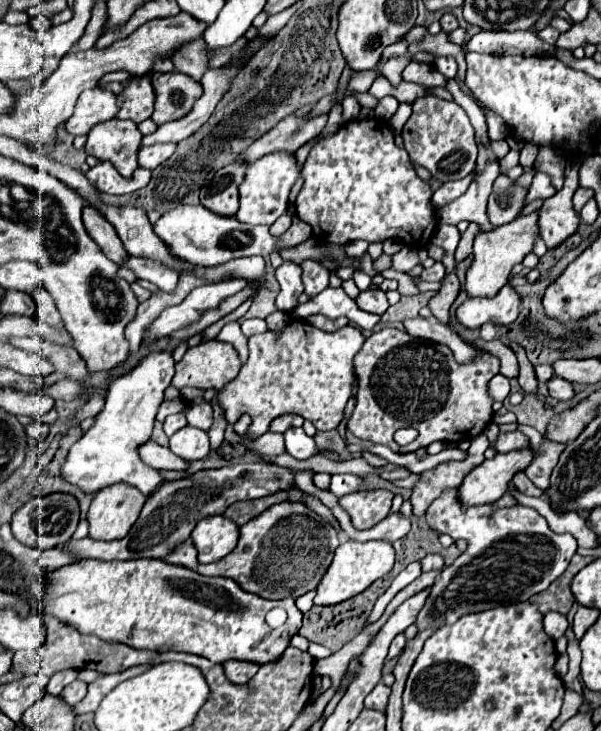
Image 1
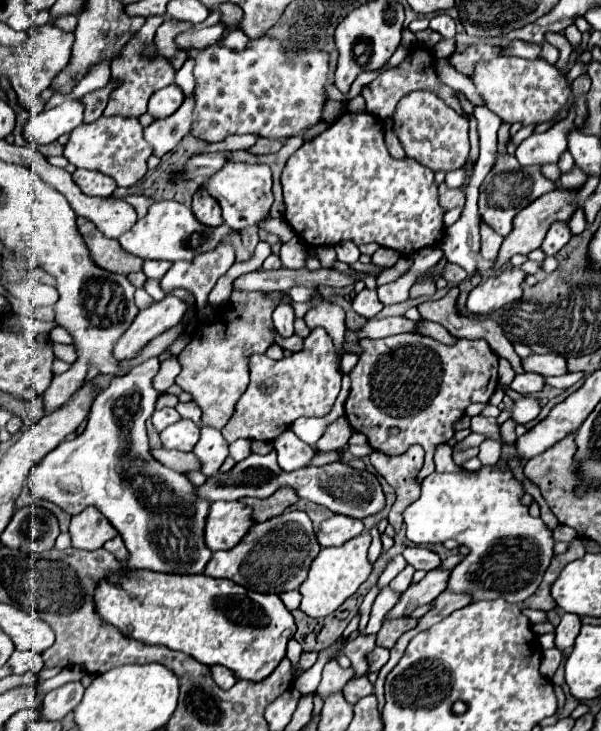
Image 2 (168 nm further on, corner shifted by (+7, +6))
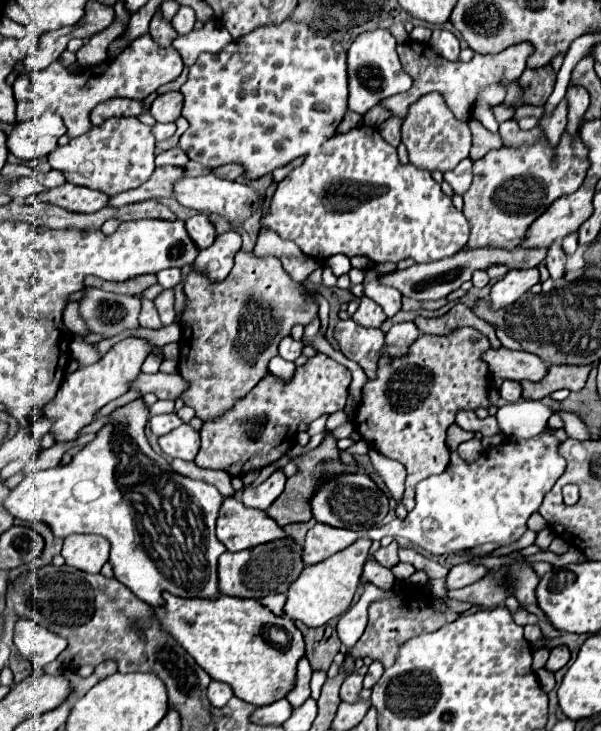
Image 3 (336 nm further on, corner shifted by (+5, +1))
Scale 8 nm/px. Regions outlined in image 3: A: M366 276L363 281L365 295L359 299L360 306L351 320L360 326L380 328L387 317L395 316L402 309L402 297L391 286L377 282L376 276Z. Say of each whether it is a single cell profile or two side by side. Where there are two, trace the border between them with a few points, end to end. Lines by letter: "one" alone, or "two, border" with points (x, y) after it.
A: two, border (365, 295), (373, 299), (381, 307), (386, 317)

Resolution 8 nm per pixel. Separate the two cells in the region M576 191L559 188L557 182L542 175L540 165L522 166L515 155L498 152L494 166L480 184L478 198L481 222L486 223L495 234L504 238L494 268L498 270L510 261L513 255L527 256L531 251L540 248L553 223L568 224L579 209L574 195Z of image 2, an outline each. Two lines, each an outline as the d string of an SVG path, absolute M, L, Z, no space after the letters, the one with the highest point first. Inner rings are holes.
M497 153L494 166L484 178L479 188L479 218L481 222L486 223L495 231L495 234L506 238L513 230L514 218L517 218L518 212L524 207L529 207L530 203L536 201L538 197L557 190L559 184L551 181L542 175L541 166L538 164L522 166L516 160L515 155L508 153Z
M557 188L557 190L545 193L541 197L538 197L536 201L530 203L529 207L524 207L518 212L517 218L513 221L513 230L504 238L504 242L500 246L500 250L493 265L498 270L502 265L510 261L513 255L522 254L528 255L531 251L540 248L544 238L546 237L547 231L550 230L550 226L553 223L570 222L570 218L579 209L578 201L576 201L577 190L566 190Z

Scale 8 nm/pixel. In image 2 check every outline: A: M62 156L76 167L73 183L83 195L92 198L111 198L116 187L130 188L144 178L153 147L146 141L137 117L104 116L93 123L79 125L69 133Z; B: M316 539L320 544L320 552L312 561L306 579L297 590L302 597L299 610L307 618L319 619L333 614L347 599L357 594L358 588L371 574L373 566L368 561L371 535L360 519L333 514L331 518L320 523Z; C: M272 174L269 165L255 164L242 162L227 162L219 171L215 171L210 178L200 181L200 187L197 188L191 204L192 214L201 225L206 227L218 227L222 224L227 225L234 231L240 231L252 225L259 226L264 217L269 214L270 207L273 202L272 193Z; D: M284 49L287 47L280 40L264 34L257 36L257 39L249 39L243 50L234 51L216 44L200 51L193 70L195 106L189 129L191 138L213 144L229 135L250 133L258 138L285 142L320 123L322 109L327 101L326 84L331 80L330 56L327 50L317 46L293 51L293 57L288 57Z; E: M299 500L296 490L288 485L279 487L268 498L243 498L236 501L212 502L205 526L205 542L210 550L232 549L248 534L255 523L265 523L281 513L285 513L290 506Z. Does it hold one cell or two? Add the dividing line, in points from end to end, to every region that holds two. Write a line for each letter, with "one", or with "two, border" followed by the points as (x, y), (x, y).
A: two, border (77, 169), (86, 168), (107, 174), (117, 186)
B: two, border (364, 530), (342, 544), (321, 548)
C: two, border (200, 187), (217, 203), (223, 221)
D: one
E: two, border (241, 502), (244, 502), (251, 509), (252, 518), (255, 522)

